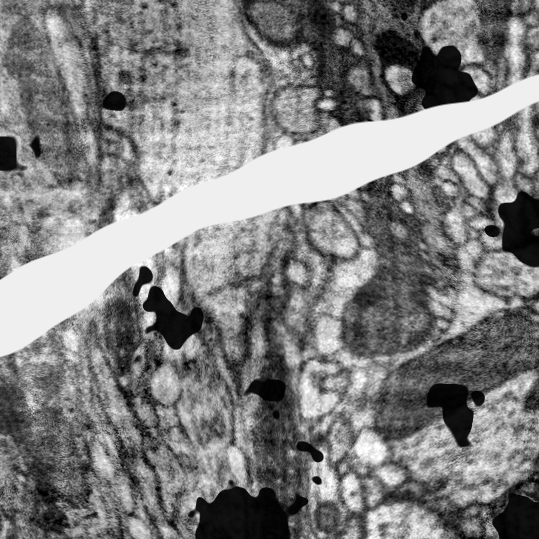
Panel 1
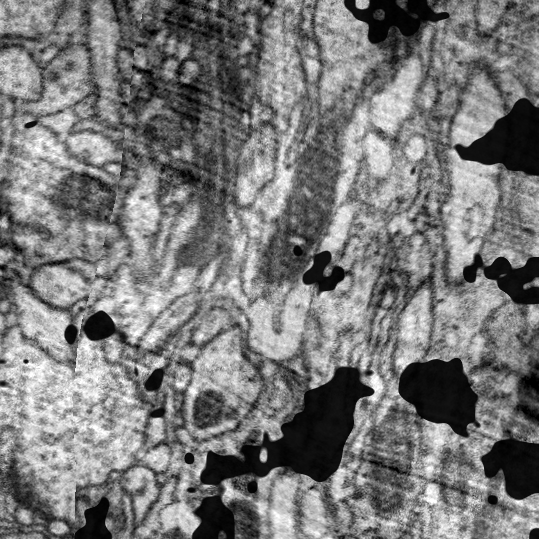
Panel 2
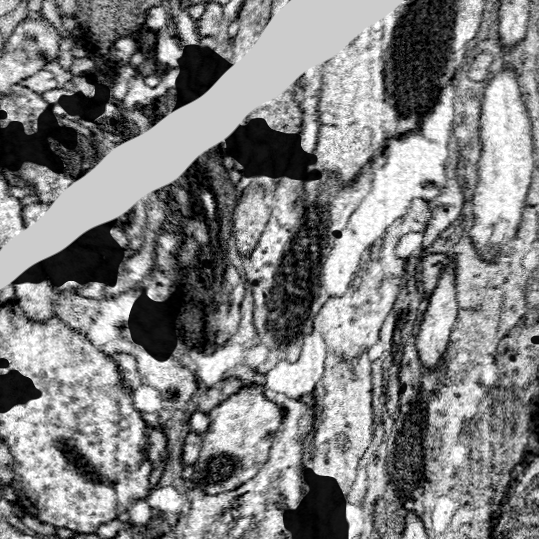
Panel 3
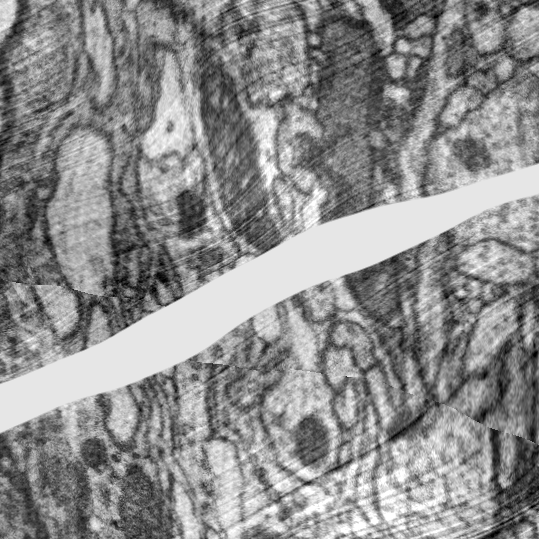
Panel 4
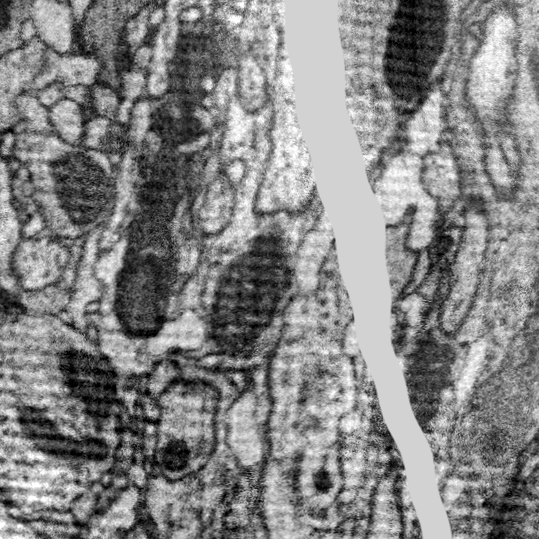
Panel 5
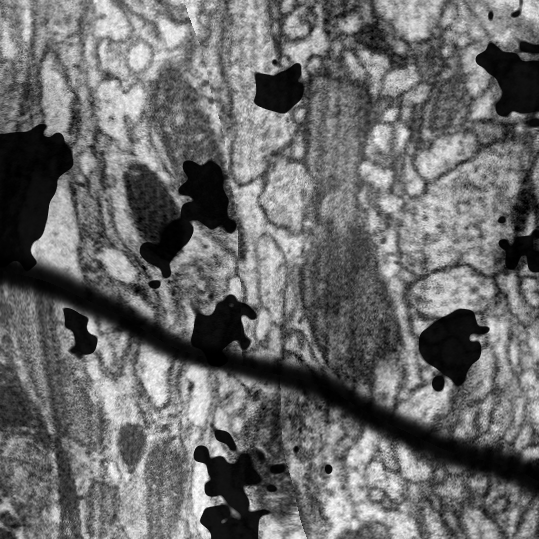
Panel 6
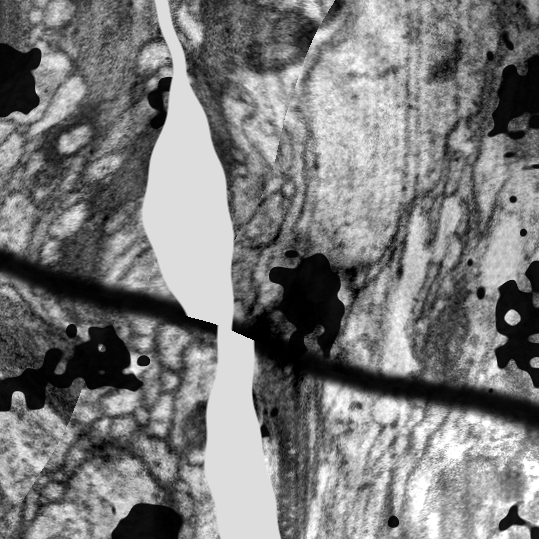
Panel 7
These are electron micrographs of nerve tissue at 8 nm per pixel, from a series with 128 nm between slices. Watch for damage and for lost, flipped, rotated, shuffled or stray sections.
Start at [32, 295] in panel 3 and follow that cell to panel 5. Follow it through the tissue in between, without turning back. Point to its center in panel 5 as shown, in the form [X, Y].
[4, 232]

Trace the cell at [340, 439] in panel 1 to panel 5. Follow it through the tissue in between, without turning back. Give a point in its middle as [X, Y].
[165, 375]

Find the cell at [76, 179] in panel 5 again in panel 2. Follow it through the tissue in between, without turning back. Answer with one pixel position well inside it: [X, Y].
[61, 208]

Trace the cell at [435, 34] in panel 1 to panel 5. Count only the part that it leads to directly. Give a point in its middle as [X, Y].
[66, 69]

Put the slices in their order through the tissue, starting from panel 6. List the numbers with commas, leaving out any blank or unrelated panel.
6, 4, 2, 3, 5, 7, 1

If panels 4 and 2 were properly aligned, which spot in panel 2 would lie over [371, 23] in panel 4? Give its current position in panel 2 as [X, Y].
[197, 25]

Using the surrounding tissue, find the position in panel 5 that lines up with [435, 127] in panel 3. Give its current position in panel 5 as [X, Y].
[429, 99]

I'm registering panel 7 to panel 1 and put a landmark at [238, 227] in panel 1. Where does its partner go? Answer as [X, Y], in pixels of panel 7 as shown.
[343, 224]

